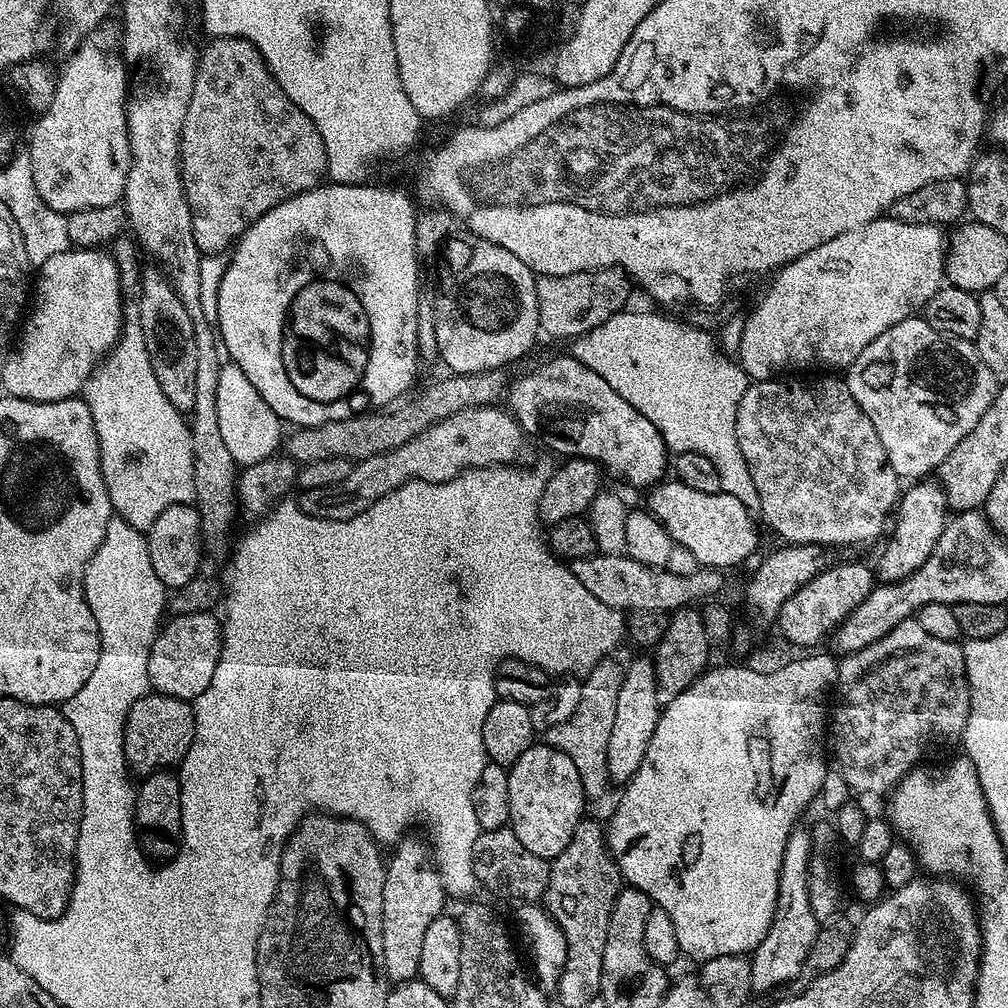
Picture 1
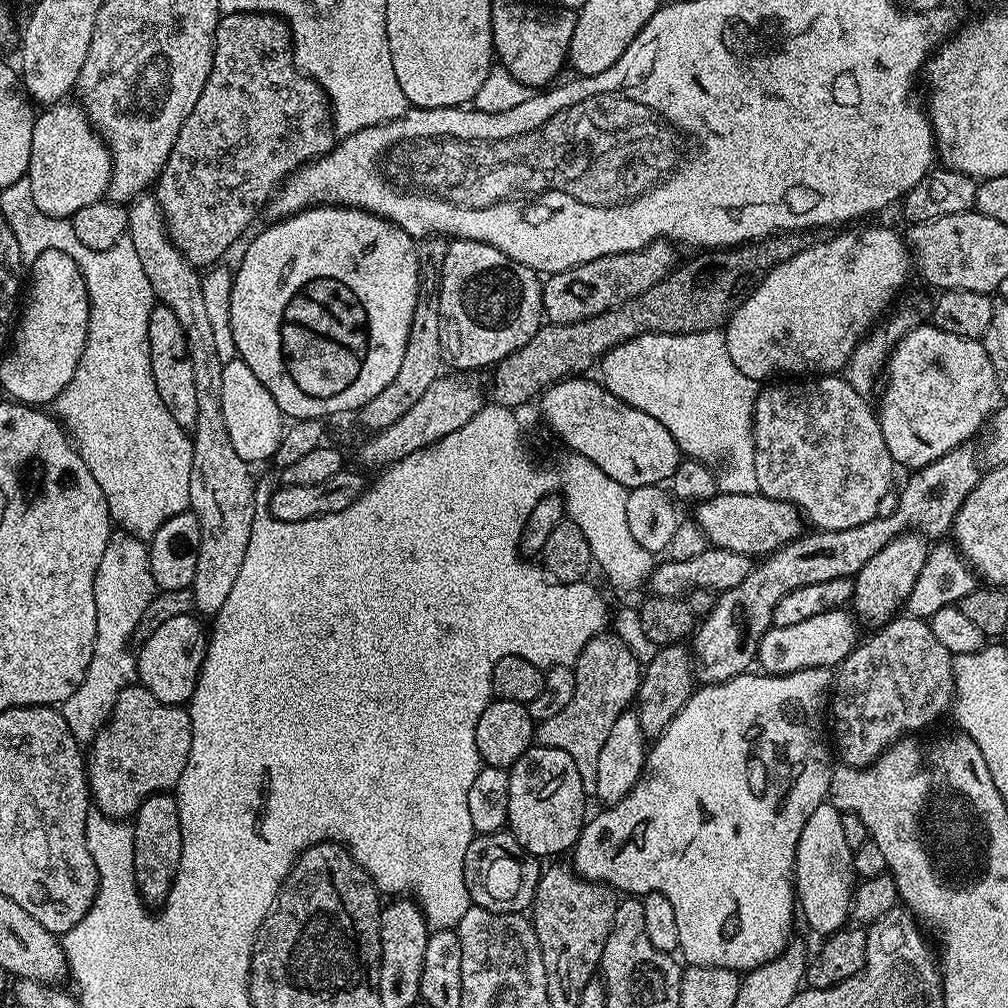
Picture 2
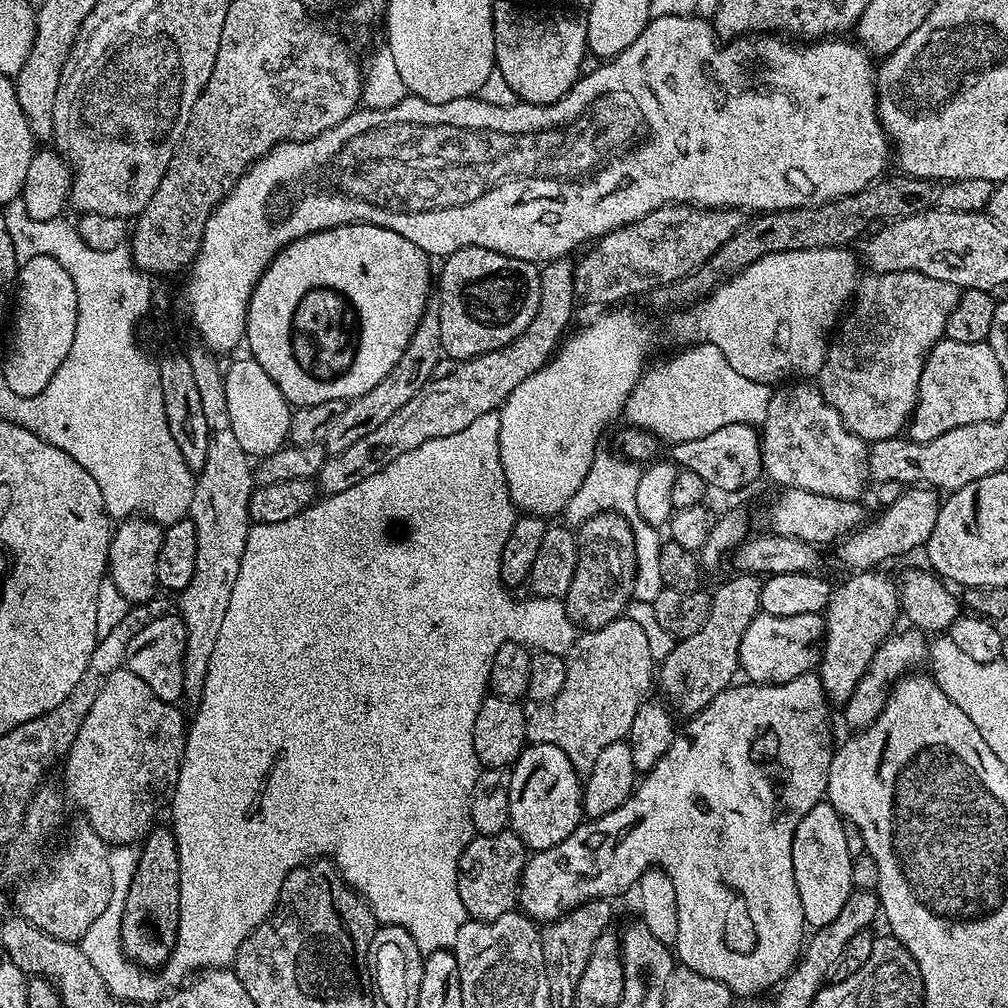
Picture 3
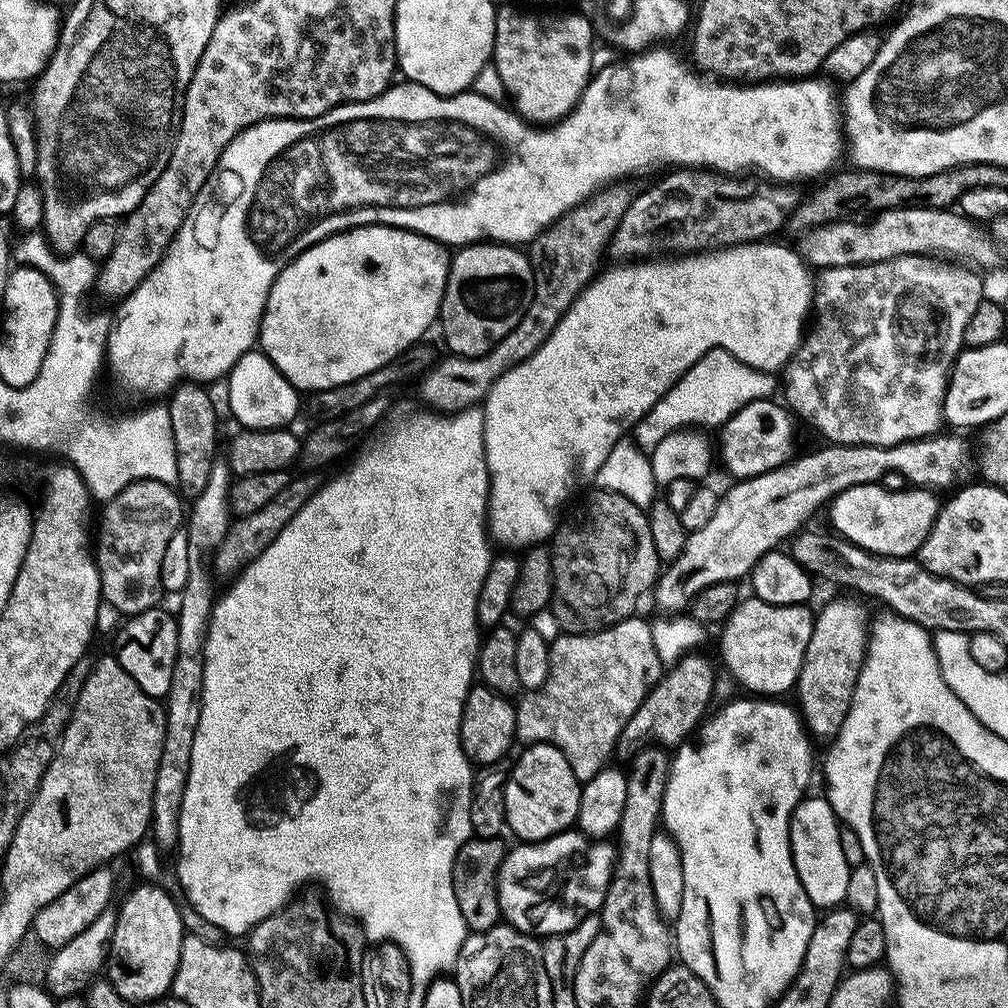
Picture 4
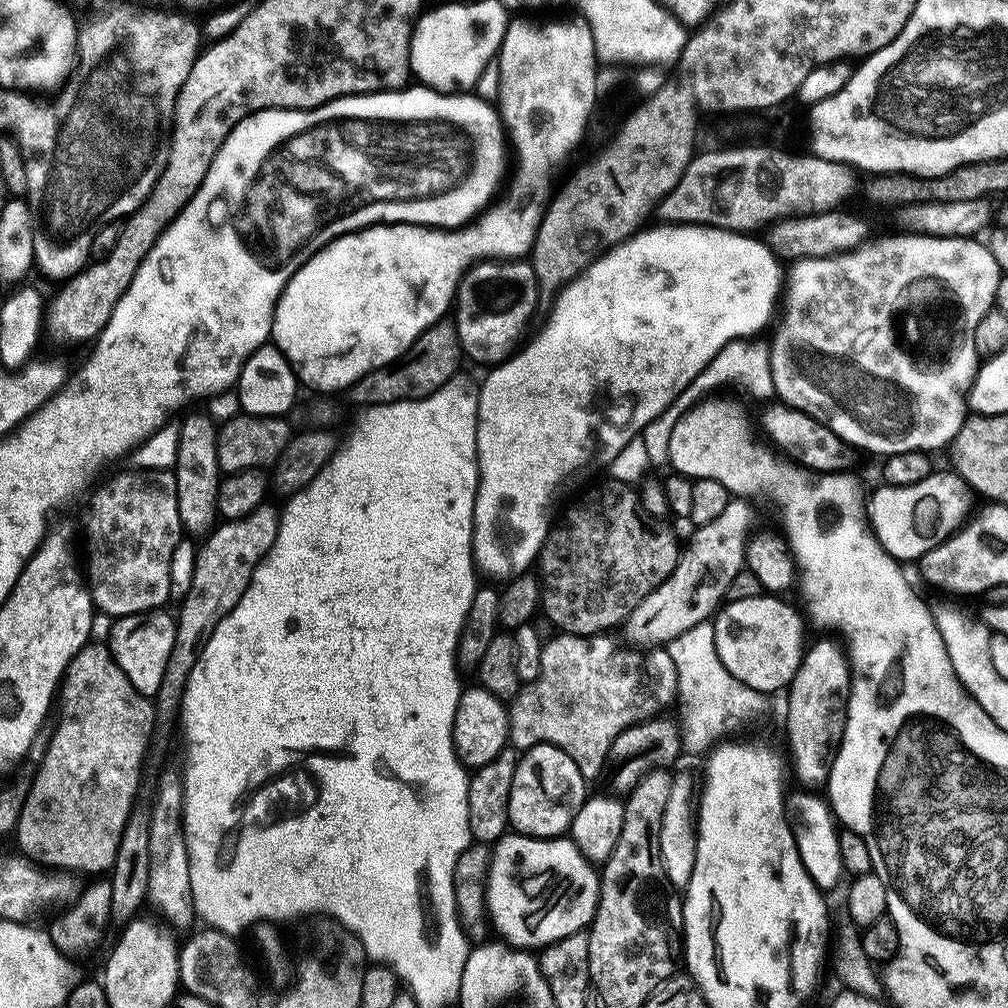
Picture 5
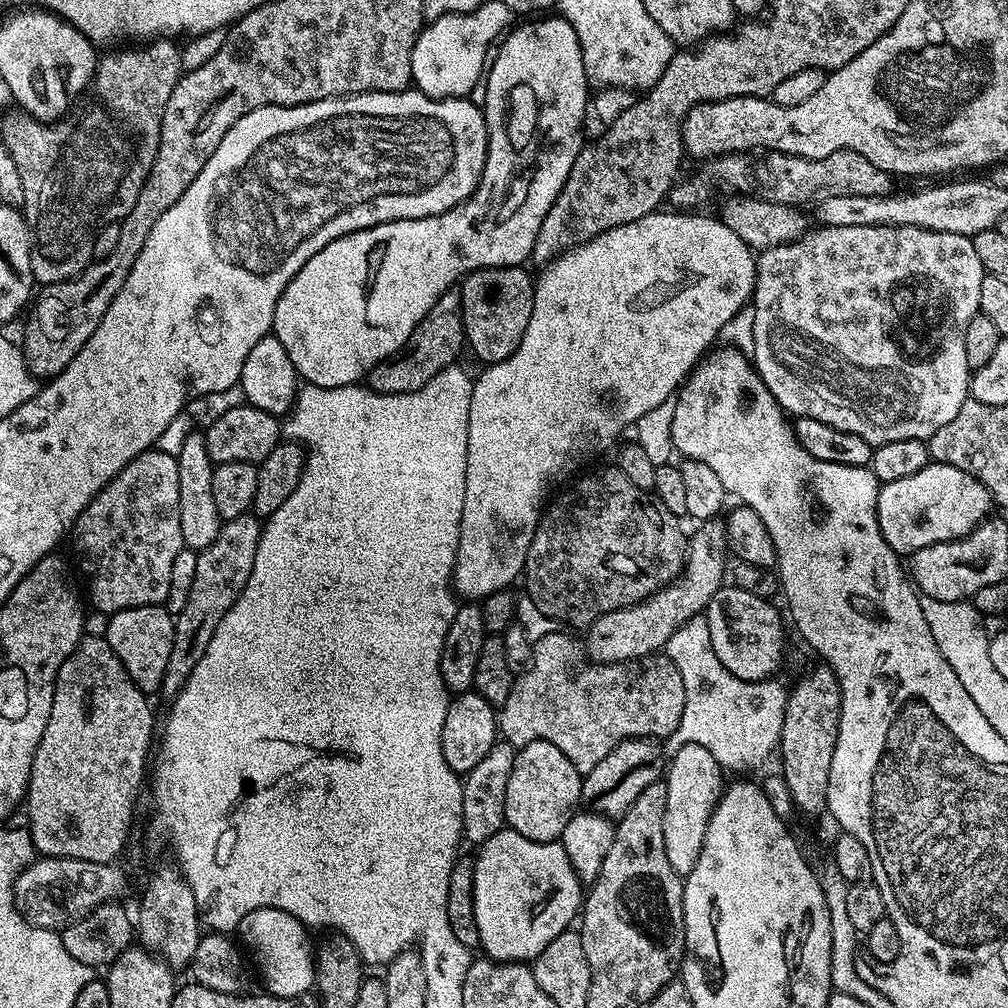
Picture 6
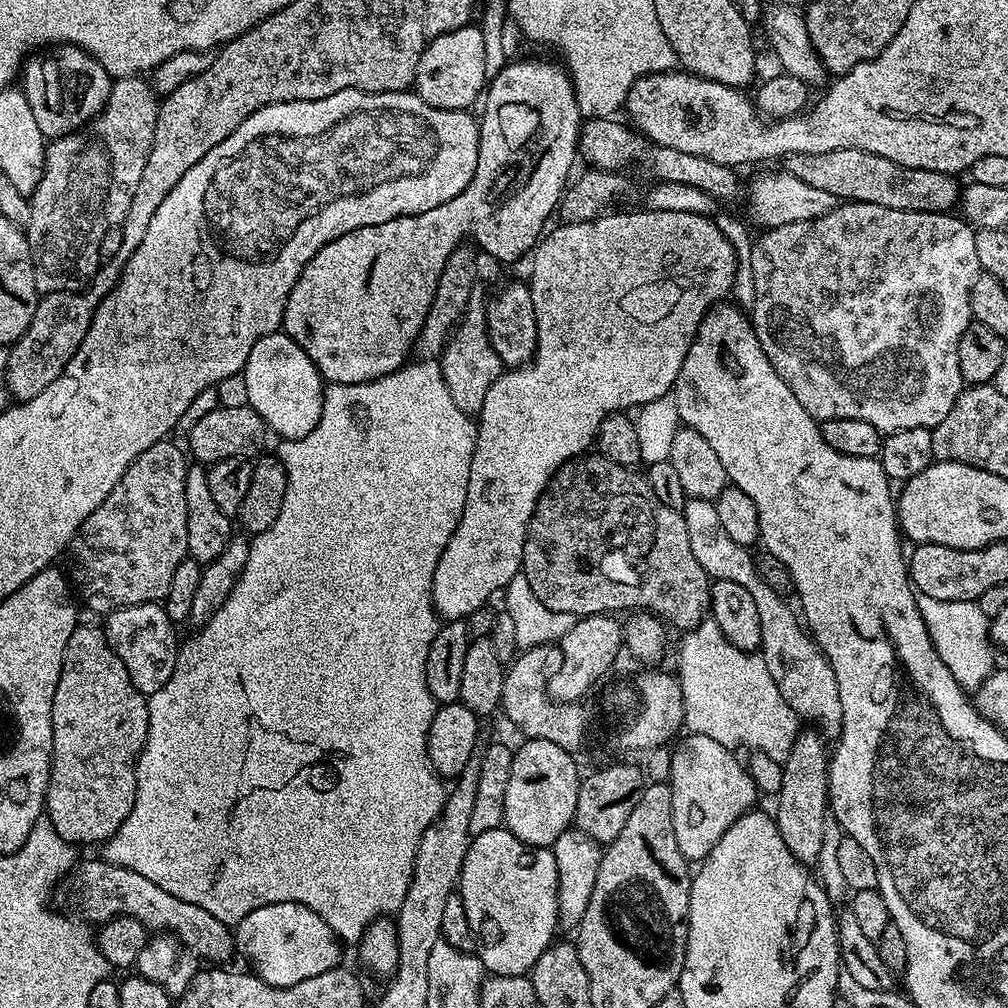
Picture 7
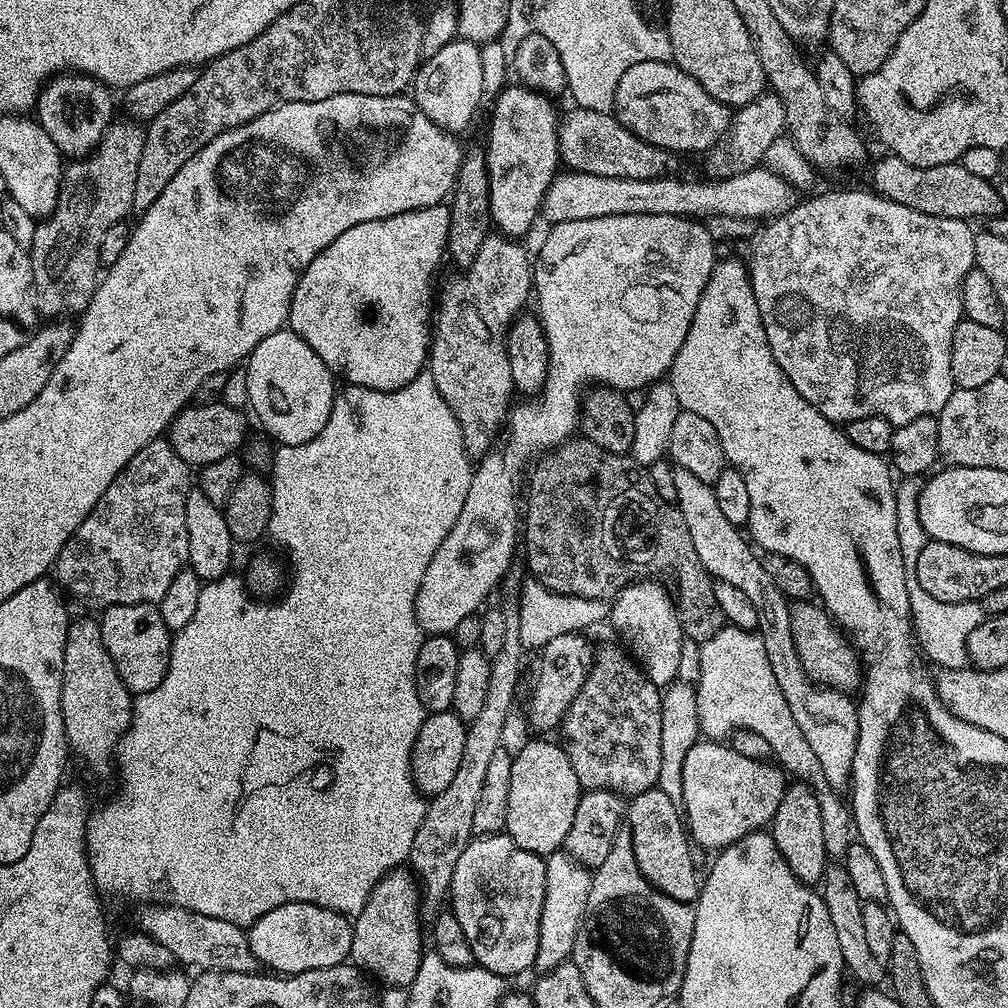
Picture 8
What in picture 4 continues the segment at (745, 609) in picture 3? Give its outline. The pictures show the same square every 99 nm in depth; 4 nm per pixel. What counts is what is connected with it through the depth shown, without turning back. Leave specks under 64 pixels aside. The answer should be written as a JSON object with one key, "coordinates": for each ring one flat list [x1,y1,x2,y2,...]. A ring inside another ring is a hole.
{"coordinates":[[685,654,661,675,650,694,646,694,642,706,638,706,630,722,626,722,620,735,623,743,639,745,641,742,652,741,662,746,679,746,700,727,709,711,712,691,716,688,716,668,706,657,696,655]]}

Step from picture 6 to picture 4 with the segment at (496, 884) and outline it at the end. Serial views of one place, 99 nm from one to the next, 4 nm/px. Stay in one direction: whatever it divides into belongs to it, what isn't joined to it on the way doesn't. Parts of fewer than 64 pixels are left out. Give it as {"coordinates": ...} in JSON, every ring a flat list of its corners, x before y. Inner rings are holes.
{"coordinates":[[569,830,566,832,559,832,556,836,551,836,550,838,546,838,539,842,520,842,515,845,517,848,509,847,507,851,505,851,504,861,500,867,498,880,498,902,500,903,501,917,503,917,507,923,511,924,513,928,518,929,519,932,527,932,530,936,543,938,546,936,553,936,554,934,562,934,566,930,578,926,578,922,584,916,599,913,601,906,604,905,604,899,608,893,608,887,610,886,610,882,616,871,618,848,615,843,608,843,612,842,609,842,604,838,589,838,579,830]]}

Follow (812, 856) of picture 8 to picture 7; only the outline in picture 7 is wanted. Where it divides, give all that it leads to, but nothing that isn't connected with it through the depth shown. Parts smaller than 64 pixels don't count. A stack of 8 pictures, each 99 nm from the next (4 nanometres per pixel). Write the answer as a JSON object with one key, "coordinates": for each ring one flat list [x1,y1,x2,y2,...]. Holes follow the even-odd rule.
{"coordinates":[[815,731,812,732,798,732,793,748,783,762,781,790,776,800,776,812,774,811,774,819,782,834,782,842,786,842,786,850,790,850,790,854,794,854,799,864,805,866,815,865,819,861,822,854,822,834,826,827,825,819,830,816,830,752,829,749,824,749,825,741]]}

